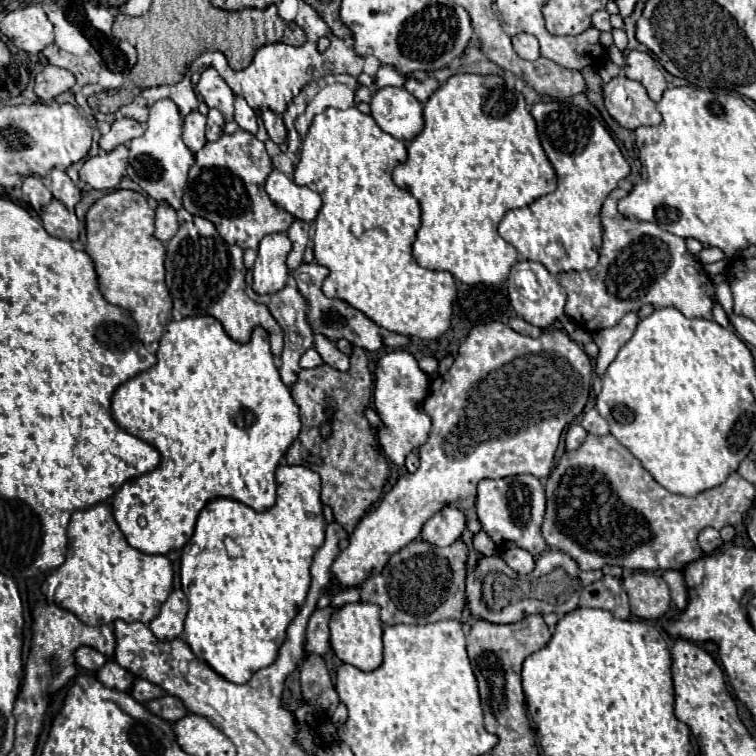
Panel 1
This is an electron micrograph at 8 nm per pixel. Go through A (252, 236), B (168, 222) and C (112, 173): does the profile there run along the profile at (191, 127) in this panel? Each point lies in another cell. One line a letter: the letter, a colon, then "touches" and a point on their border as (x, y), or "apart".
A: touches (201, 147)
B: apart
C: apart

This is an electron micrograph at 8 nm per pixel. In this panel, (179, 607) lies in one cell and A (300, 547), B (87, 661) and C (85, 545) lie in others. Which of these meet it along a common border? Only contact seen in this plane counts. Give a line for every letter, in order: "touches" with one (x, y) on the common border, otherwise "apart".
A: touches (187, 610)
B: apart
C: touches (160, 608)

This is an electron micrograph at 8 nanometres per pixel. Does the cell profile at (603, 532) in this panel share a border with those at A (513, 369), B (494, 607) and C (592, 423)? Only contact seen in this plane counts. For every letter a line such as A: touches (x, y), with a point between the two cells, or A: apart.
A: touches (551, 470)
B: touches (573, 560)
C: touches (598, 435)

